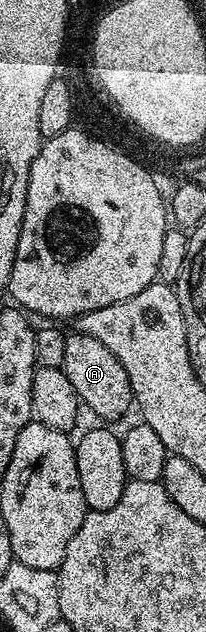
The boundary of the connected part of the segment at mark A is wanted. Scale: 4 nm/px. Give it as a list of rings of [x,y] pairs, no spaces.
[[[69,333],[65,340],[64,364],[61,366],[79,401],[86,405],[100,418],[114,420],[120,417],[133,403],[130,381],[123,366],[116,356],[105,348],[104,344],[92,336]]]

